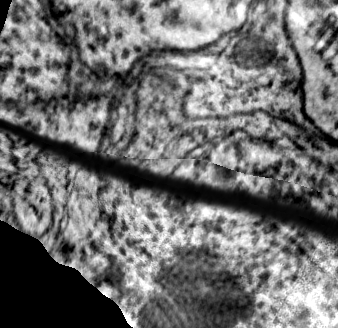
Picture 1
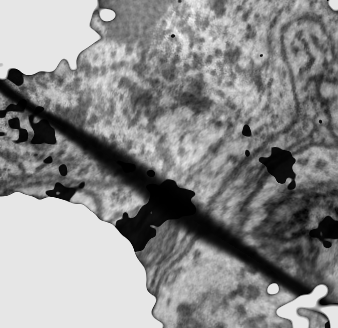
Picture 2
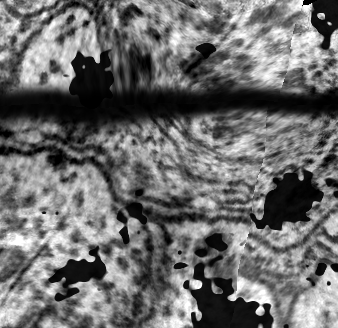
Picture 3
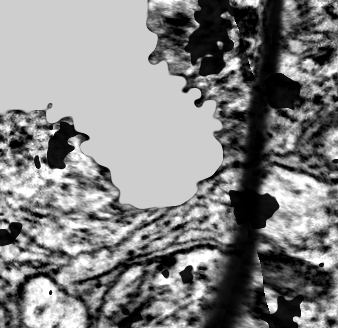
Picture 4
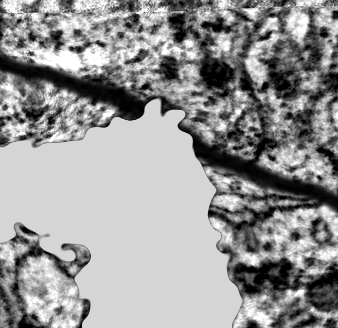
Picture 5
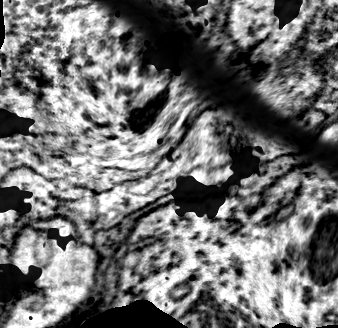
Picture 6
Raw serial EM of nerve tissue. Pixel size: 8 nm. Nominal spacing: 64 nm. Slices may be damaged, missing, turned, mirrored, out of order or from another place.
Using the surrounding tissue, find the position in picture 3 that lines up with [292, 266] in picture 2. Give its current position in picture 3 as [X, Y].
[156, 289]

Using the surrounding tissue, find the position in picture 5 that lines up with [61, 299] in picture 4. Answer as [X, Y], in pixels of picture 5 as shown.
[62, 282]

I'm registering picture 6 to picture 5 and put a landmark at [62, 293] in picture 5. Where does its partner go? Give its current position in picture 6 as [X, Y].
[70, 264]

